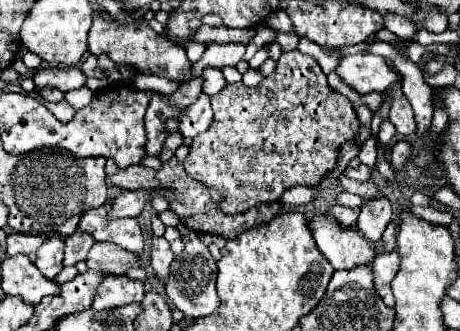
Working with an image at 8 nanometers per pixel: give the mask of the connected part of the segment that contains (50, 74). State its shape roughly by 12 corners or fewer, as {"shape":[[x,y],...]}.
{"shape":[[78,67],[42,69],[34,75],[36,87],[72,91],[86,85]]}

